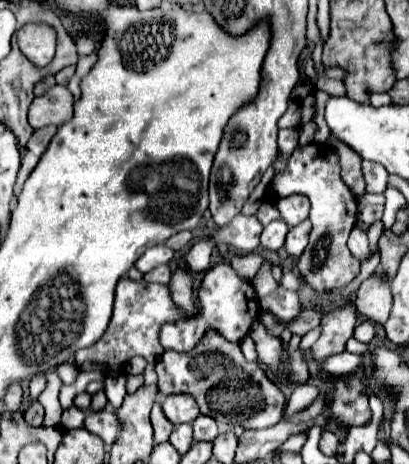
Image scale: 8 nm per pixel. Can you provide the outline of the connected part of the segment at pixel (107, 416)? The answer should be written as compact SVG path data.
M106 407L106 409L98 411L98 413L88 411L84 427L90 433L98 435L106 443L106 447L110 447L116 441L118 433L120 433L120 423L118 423L118 419L116 419L116 415L114 415L114 411L110 407Z

